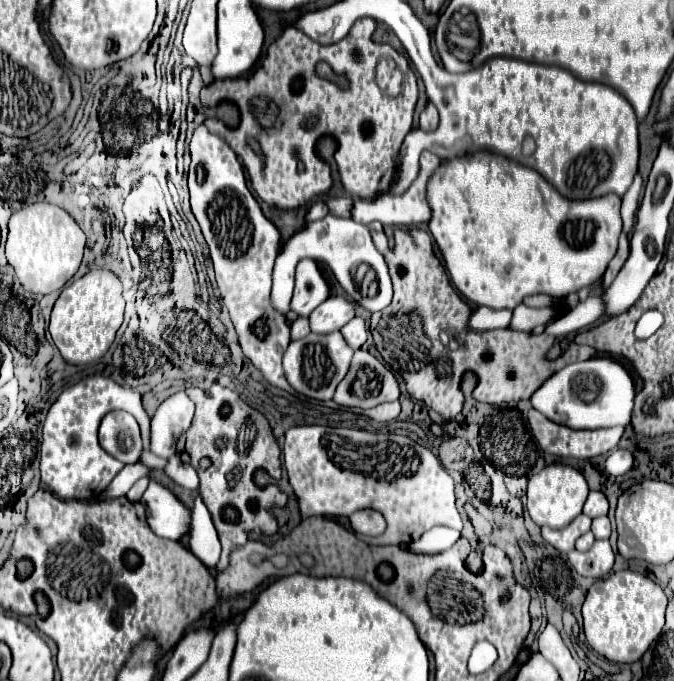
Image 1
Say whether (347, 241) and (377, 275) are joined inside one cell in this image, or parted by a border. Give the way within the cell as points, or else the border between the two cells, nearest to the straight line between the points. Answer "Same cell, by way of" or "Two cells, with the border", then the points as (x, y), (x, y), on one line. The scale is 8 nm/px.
Same cell, by way of (380, 268)

